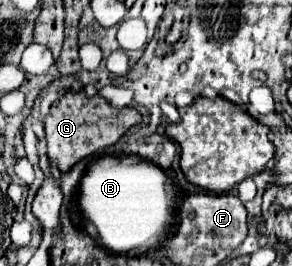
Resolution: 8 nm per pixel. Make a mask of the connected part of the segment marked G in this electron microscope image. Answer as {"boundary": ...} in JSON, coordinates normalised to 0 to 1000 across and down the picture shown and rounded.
{"boundary":[[[233,338],[199,383],[171,398],[171,421],[151,444],[158,534],[164,534],[164,602],[212,654],[240,647],[253,617],[288,602],[295,586],[356,564],[397,541],[452,474],[479,459],[479,421],[459,406],[384,406],[342,353],[295,368],[288,346]]]}

